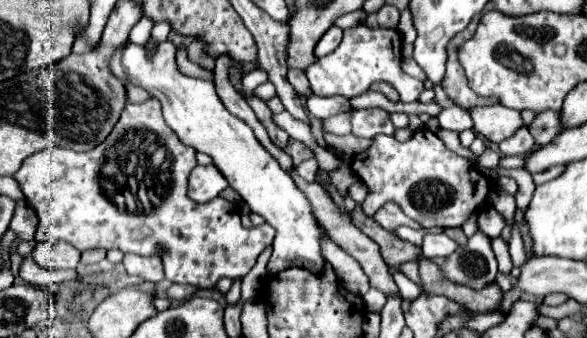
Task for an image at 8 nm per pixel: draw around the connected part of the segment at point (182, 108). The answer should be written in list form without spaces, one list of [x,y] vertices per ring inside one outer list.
[[[163,42],[157,48],[153,60],[147,60],[145,46],[137,44],[125,44],[119,52],[123,54],[121,58],[117,54],[111,60],[111,70],[121,80],[131,80],[133,84],[145,88],[151,96],[159,98],[165,122],[181,138],[181,142],[197,148],[197,152],[209,154],[219,172],[227,178],[229,186],[237,190],[239,196],[249,204],[251,212],[263,216],[265,222],[277,230],[267,270],[273,274],[289,266],[301,266],[313,272],[321,272],[325,262],[319,248],[321,232],[305,194],[295,186],[291,176],[283,172],[277,160],[261,146],[253,130],[223,106],[213,82],[181,74],[175,64],[177,48],[171,42]]]

